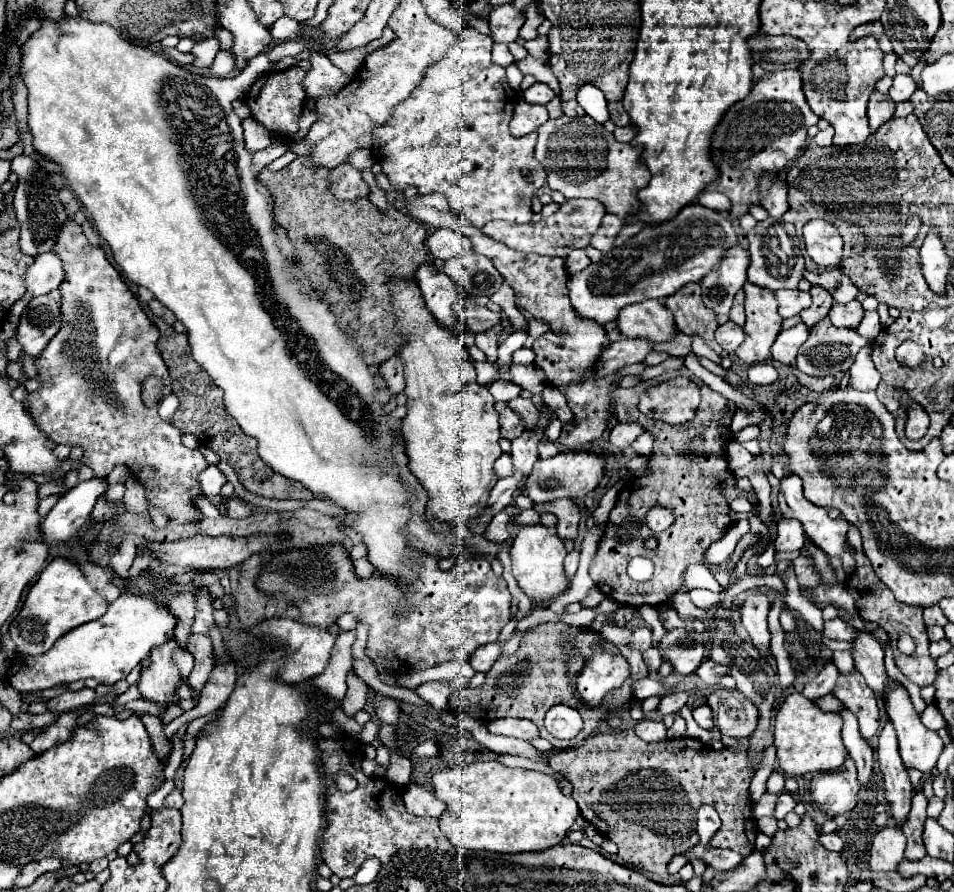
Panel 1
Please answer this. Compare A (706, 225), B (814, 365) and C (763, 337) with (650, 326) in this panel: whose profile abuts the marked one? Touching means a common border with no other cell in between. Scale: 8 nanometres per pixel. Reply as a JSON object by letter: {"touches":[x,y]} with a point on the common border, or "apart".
{"A":{"touches":[637,302]},"B":"apart","C":"apart"}

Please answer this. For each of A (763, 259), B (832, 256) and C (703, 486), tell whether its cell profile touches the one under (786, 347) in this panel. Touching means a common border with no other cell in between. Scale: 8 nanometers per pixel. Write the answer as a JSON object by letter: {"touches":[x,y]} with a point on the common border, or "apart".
{"A":"apart","B":"apart","C":"apart"}

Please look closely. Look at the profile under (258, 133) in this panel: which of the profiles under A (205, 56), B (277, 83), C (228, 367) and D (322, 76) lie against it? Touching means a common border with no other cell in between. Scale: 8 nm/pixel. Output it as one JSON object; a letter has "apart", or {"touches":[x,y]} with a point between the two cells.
{"A":"apart","B":{"touches":[263,126]},"C":{"touches":[244,139]},"D":"apart"}

